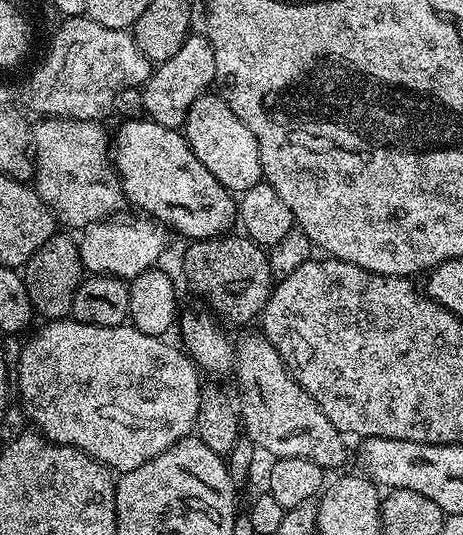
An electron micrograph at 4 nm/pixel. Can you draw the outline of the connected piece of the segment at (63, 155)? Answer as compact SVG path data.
M42 117L41 123L31 130L31 149L35 159L32 185L37 195L49 205L58 223L62 227L77 226L84 228L93 226L96 222L112 219L116 210L126 209L127 199L121 187L121 178L113 166L111 157L111 138L100 121L75 120L74 118Z

